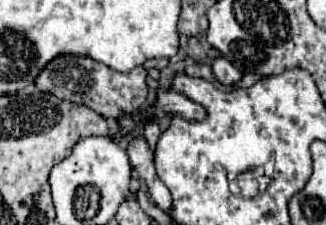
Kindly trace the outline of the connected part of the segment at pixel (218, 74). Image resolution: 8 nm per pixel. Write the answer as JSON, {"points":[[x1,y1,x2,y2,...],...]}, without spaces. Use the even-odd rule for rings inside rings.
{"points":[[217,57,211,65,211,71,213,71,213,77,221,83,221,85,237,85,241,81,241,73,225,59,225,57]]}

